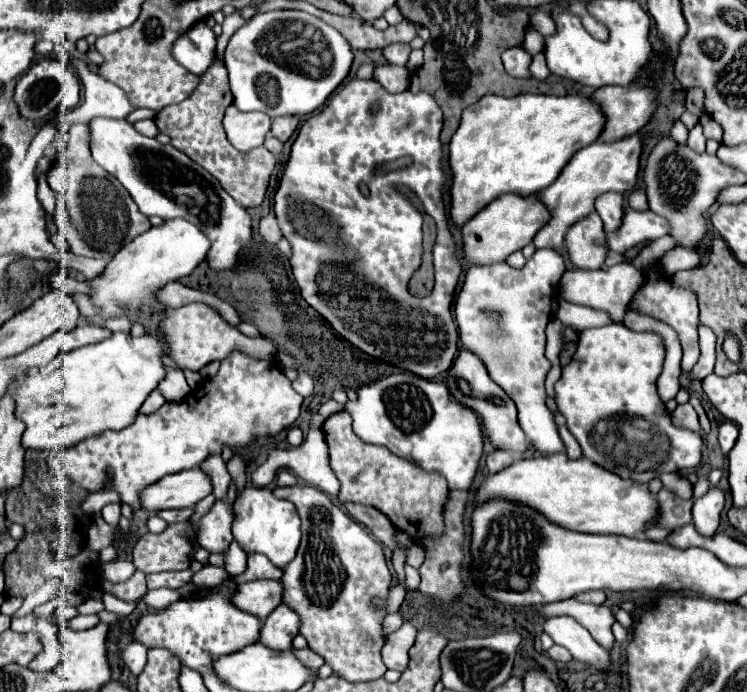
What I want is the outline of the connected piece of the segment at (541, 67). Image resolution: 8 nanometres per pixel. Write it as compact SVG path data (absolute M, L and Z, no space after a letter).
M536 53L534 59L532 59L532 65L530 65L530 73L536 77L536 79L546 79L548 77L548 67L546 67L546 59L544 59L544 53Z

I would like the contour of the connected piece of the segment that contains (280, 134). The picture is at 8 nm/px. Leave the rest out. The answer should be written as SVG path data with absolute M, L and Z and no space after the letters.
M276 117L272 121L272 135L278 137L282 143L290 139L290 135L296 131L300 119L298 117Z

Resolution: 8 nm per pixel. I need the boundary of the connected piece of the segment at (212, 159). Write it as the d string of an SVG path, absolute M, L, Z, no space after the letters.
M220 57L212 61L212 69L208 73L202 73L200 85L192 91L190 97L186 97L178 105L168 105L156 115L156 127L160 133L168 135L172 145L186 153L192 161L202 165L210 175L214 175L220 185L242 205L242 207L256 207L264 201L264 193L268 187L270 173L274 169L274 155L266 147L258 147L256 151L240 153L232 147L232 143L226 137L226 131L222 127L222 117L226 107L232 103L232 93L228 87L228 73Z

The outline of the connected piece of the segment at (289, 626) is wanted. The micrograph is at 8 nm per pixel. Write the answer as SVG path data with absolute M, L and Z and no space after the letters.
M278 605L262 623L260 643L270 649L292 649L292 639L298 635L300 617L288 605Z

